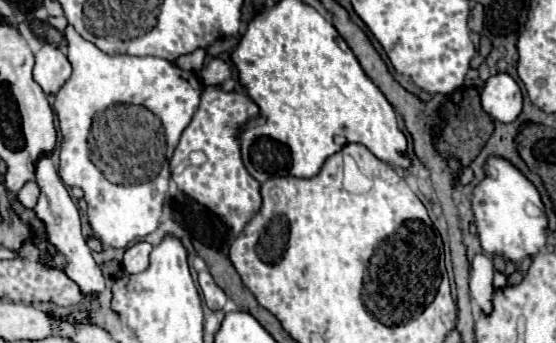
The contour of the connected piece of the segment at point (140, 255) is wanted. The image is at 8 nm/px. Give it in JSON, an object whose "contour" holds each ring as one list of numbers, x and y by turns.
{"contour":[[137,242,133,246,129,246,125,250,125,256,123,256,123,270,127,274,139,274,141,270,145,270,145,266,149,264,149,252,151,252,151,244,147,242]]}

